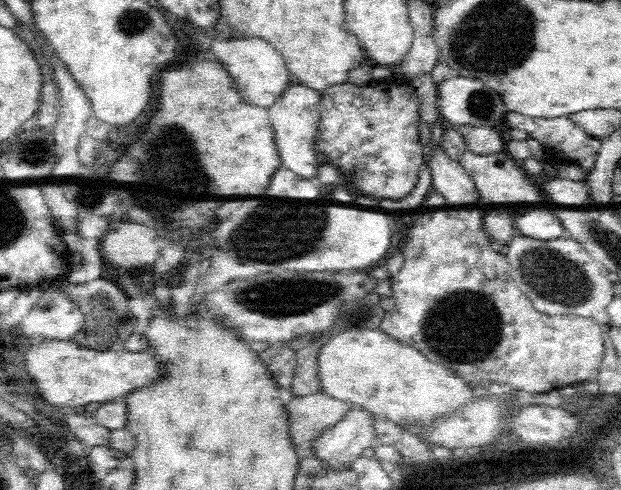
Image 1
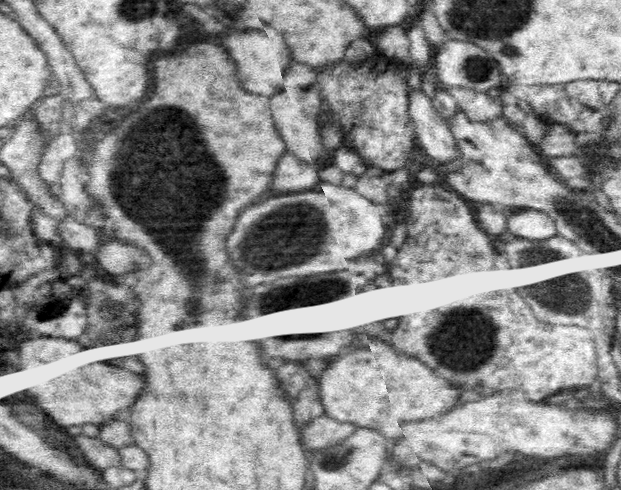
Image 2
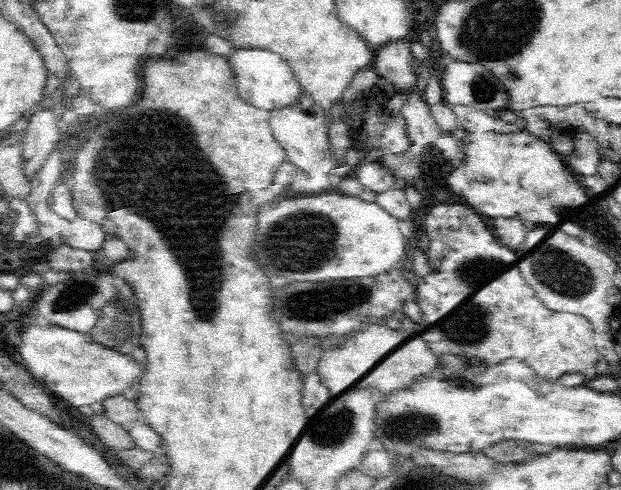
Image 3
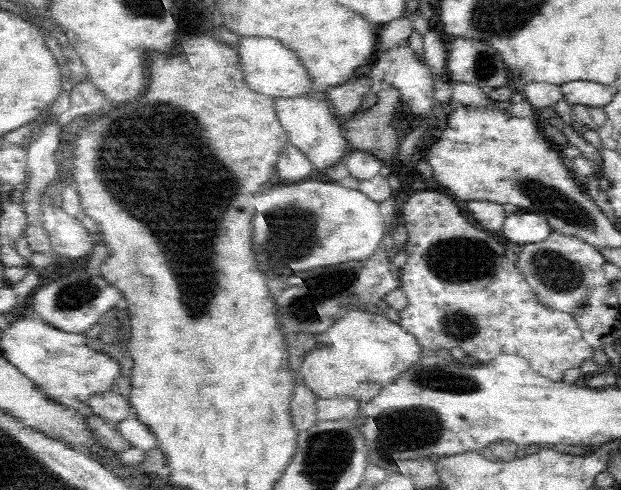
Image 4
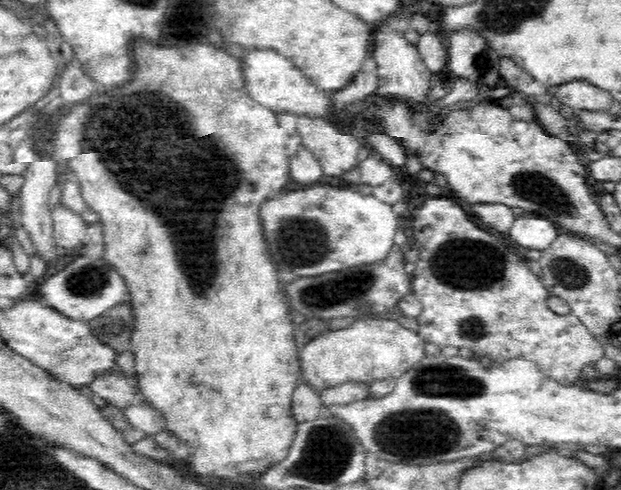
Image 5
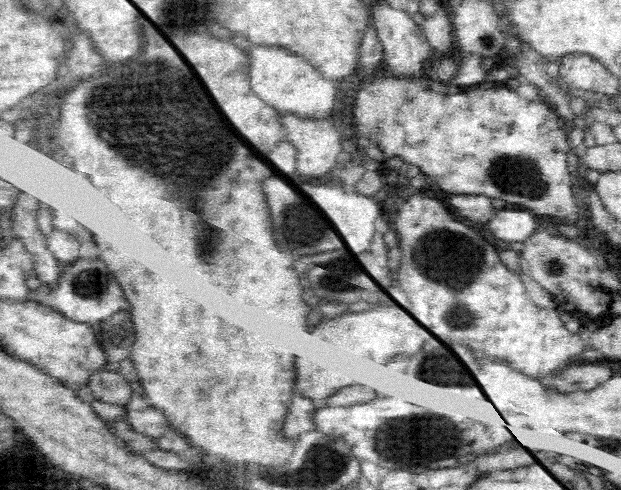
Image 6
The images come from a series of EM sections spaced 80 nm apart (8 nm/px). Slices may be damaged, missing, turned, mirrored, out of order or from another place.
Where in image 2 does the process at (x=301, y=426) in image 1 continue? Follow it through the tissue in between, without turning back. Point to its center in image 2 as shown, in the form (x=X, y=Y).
(x=325, y=430)

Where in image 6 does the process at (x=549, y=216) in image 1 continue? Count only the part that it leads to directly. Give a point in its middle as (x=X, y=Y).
(x=513, y=225)

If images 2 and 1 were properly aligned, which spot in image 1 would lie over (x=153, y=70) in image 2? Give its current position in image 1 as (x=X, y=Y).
(x=152, y=79)

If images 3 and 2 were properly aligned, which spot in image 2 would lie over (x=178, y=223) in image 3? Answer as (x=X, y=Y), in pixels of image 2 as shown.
(x=168, y=223)

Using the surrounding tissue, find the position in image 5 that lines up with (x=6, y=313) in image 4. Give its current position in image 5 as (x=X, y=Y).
(x=10, y=305)

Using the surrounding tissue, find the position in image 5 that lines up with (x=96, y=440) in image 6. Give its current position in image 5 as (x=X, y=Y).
(x=98, y=428)

